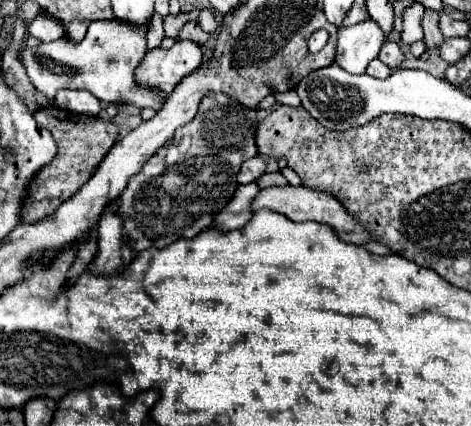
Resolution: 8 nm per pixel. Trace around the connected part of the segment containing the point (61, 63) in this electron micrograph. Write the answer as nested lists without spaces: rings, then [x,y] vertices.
[[[92,21],[82,43],[72,43],[68,39],[56,39],[52,43],[40,43],[40,47],[26,47],[22,63],[26,73],[48,101],[56,99],[60,89],[84,89],[90,91],[98,101],[104,103],[134,103],[138,107],[160,109],[164,95],[156,89],[134,85],[134,69],[138,67],[138,45],[146,45],[148,23],[134,27],[128,21]]]

